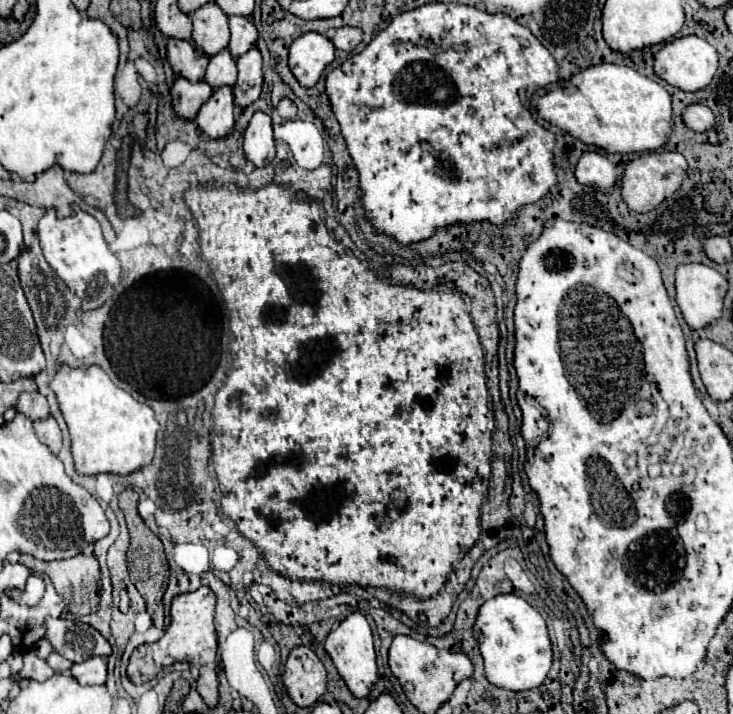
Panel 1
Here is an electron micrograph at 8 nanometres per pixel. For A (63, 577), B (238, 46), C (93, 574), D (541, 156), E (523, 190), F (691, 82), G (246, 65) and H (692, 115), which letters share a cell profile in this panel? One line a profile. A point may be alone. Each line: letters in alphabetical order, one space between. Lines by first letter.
A C
B
D E
F
G
H

